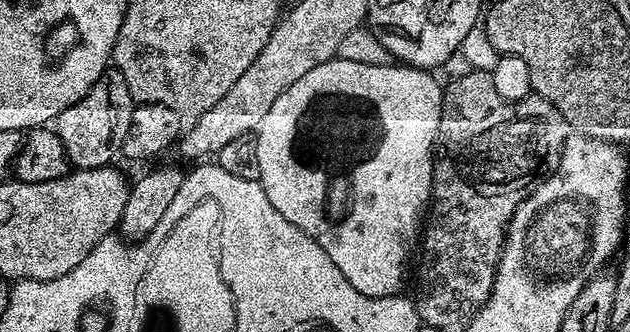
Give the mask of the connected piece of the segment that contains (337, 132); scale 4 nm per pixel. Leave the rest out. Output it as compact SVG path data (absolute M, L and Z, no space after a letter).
M332 59L321 63L321 67L313 67L309 75L301 75L289 91L269 107L265 119L261 119L259 128L254 134L257 143L257 159L261 163L258 182L263 186L265 195L269 195L269 203L293 223L293 227L301 227L305 235L309 235L337 263L337 271L361 291L366 297L393 297L400 292L403 276L407 273L407 260L411 257L411 248L416 248L421 237L421 222L431 204L431 184L433 183L433 167L435 166L435 143L439 139L441 123L441 107L443 106L444 86L439 85L431 71L413 69L402 63L392 63L385 67L377 67L369 63L349 63Z

